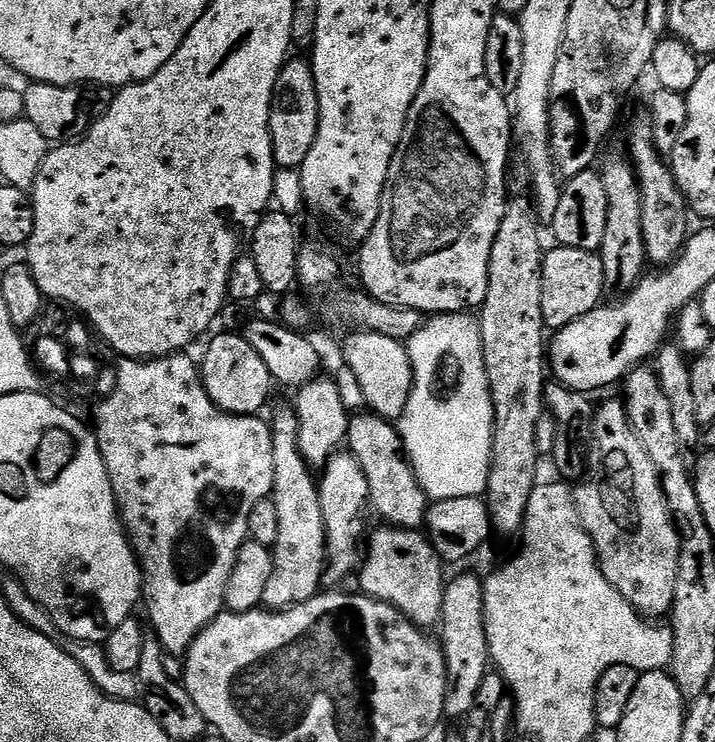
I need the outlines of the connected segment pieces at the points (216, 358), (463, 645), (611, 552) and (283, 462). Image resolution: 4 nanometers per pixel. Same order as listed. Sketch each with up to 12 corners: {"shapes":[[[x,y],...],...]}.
{"shapes":[[[240,334],[214,337],[198,367],[231,416],[257,415],[274,389]],[[484,580],[444,586],[444,714],[463,721],[490,671]],[[623,399],[597,407],[580,521],[645,618],[676,596],[680,535]],[[295,411],[274,413],[278,538],[263,607],[321,591],[328,543]]]}

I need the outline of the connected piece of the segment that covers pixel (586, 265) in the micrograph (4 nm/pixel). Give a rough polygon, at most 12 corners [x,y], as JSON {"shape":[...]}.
{"shape":[[559,246],[542,266],[542,314],[559,330],[601,307],[597,253]]}

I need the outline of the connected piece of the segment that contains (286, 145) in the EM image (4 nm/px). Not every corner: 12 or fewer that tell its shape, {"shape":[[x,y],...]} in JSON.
{"shape":[[289,59],[272,95],[272,153],[299,169],[320,125],[307,59]]}

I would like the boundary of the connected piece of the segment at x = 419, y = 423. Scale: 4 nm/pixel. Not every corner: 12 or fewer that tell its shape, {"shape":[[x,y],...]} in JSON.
{"shape":[[477,317],[406,341],[398,431],[429,501],[483,497],[496,425]]}

